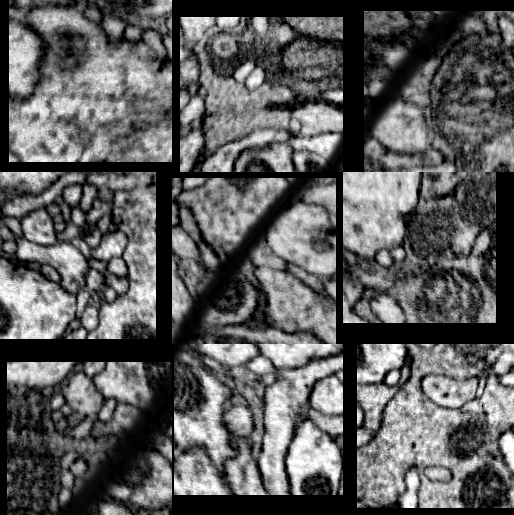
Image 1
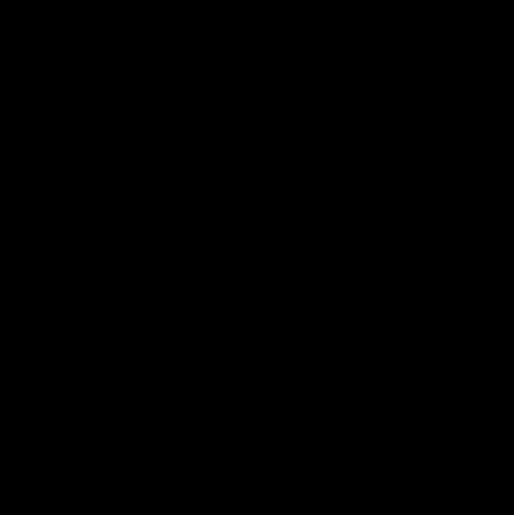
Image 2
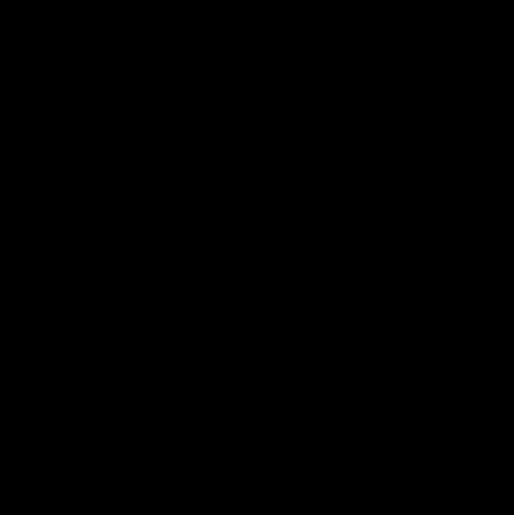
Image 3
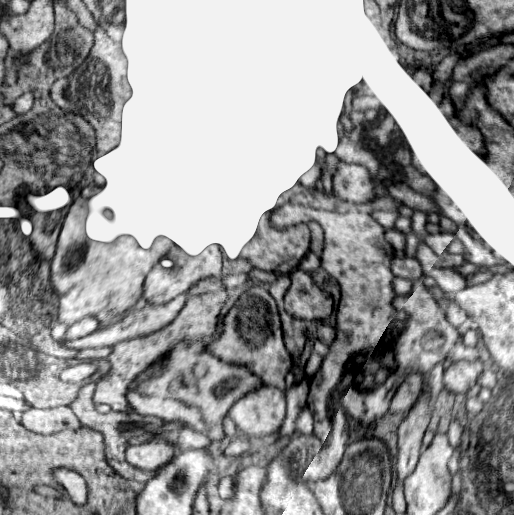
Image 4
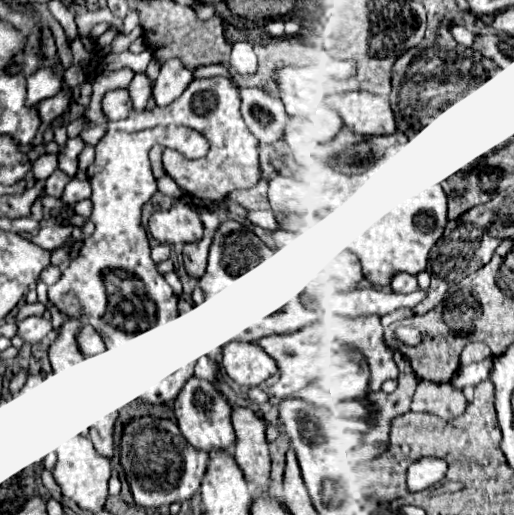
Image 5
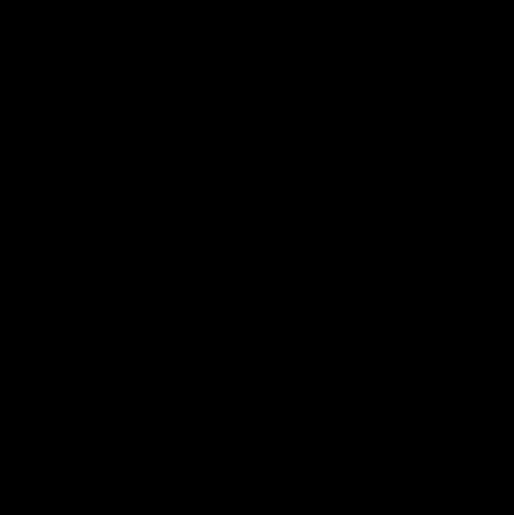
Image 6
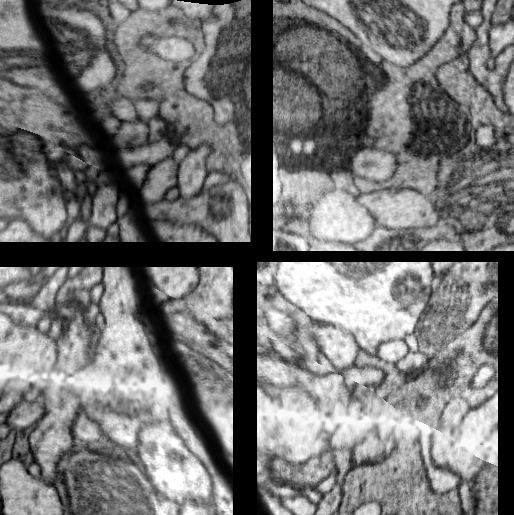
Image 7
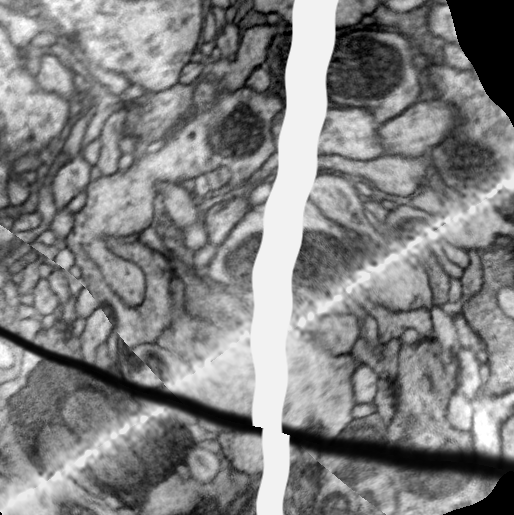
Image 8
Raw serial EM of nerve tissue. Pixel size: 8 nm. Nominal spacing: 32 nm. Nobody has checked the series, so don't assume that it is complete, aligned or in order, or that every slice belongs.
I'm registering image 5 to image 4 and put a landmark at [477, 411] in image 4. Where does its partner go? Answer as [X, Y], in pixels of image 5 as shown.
[2, 357]

